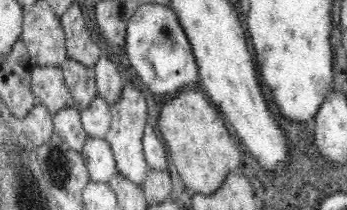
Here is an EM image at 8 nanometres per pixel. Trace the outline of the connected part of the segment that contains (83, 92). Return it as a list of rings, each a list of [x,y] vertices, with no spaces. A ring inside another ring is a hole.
[[[66,57],[61,64],[63,77],[78,111],[84,110],[98,96],[95,67],[86,67]]]

